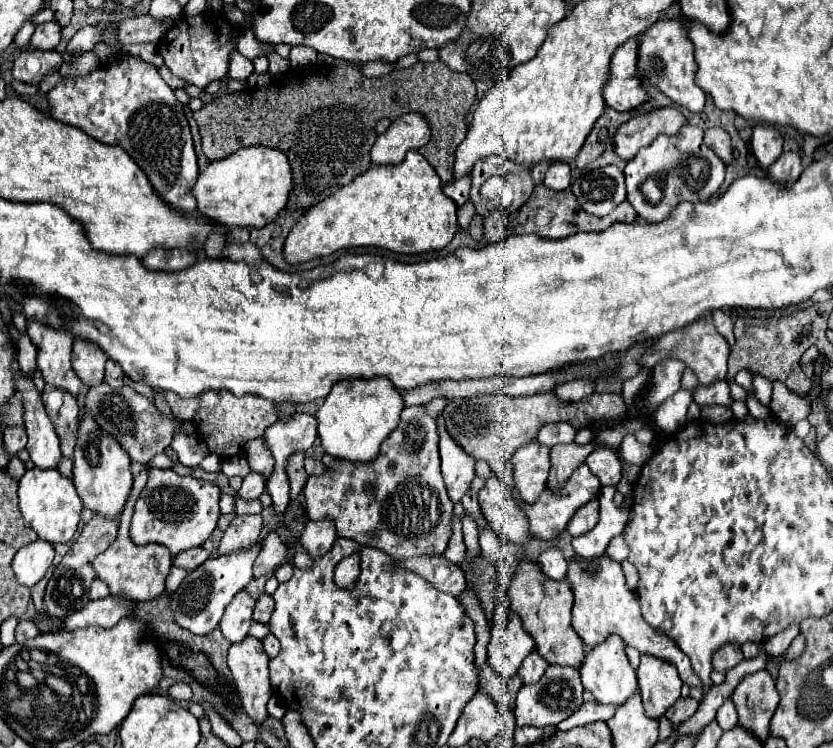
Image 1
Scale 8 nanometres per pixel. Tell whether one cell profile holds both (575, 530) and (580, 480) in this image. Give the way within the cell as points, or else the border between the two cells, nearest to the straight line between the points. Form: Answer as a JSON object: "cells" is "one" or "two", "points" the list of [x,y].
{"cells":"two","points":[[567,531],[568,522],[570,522],[572,516],[584,504],[598,497]]}

